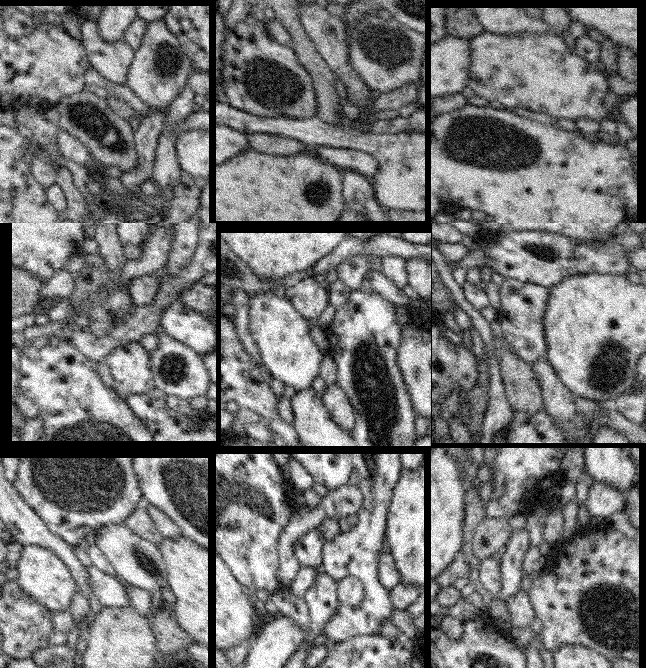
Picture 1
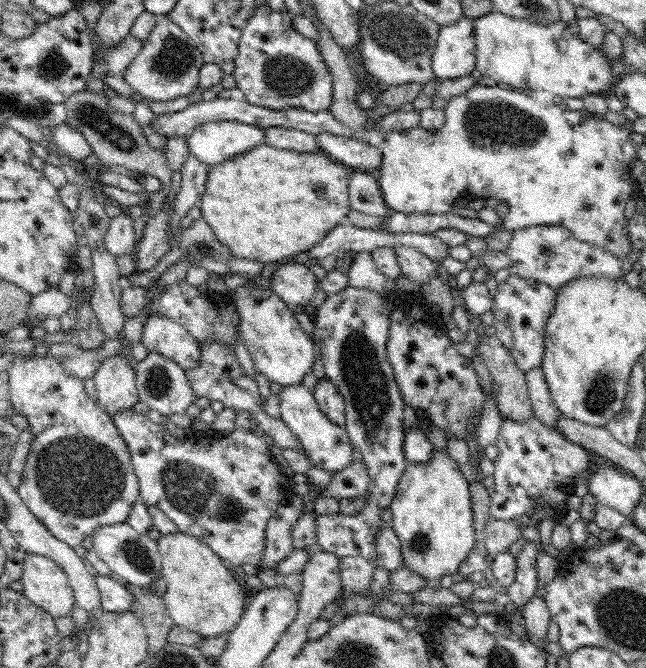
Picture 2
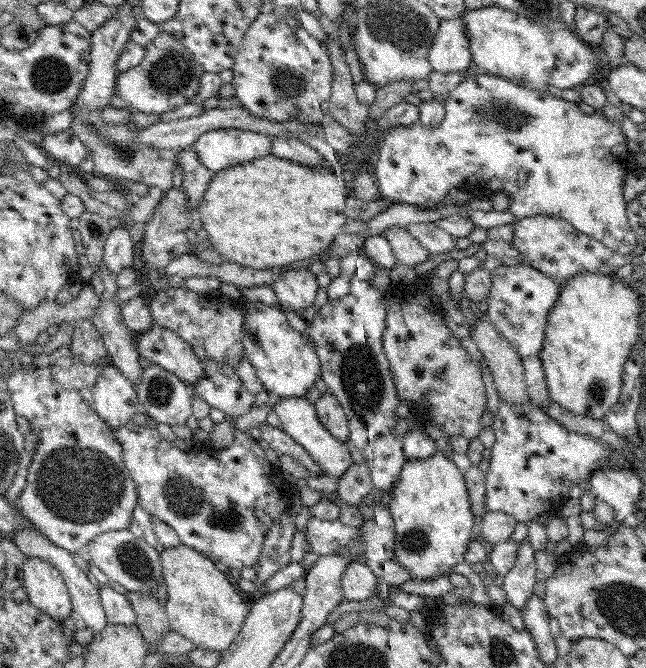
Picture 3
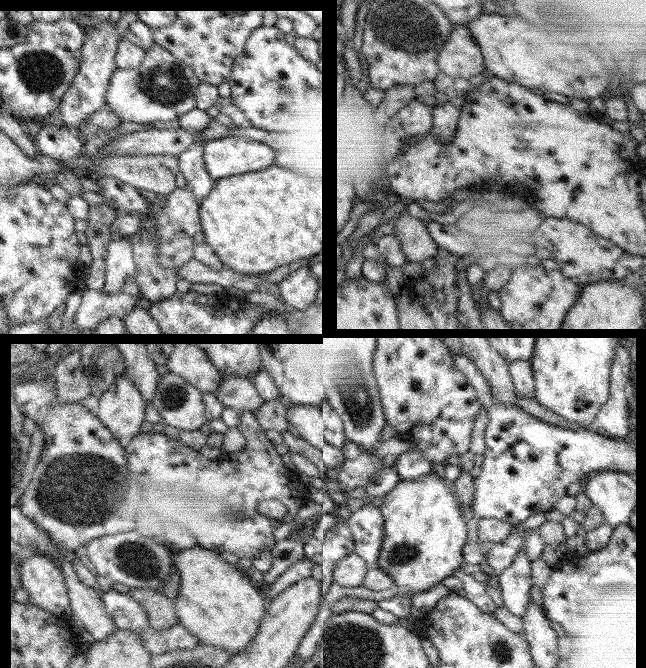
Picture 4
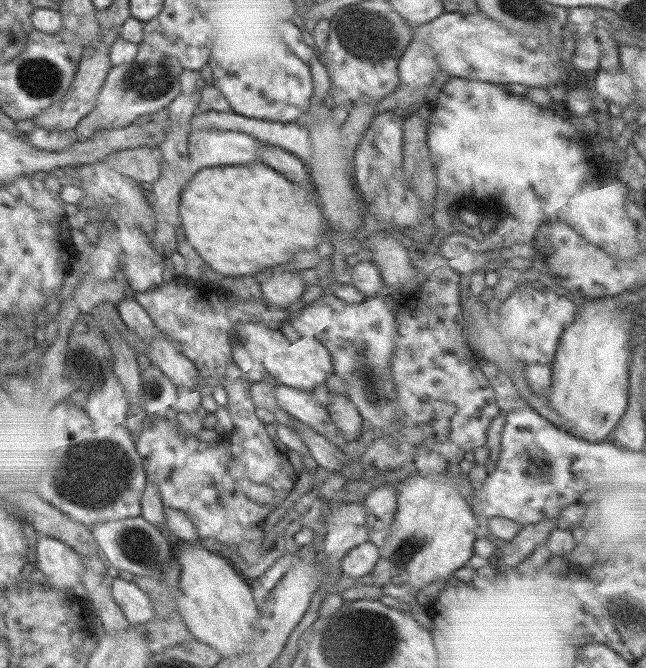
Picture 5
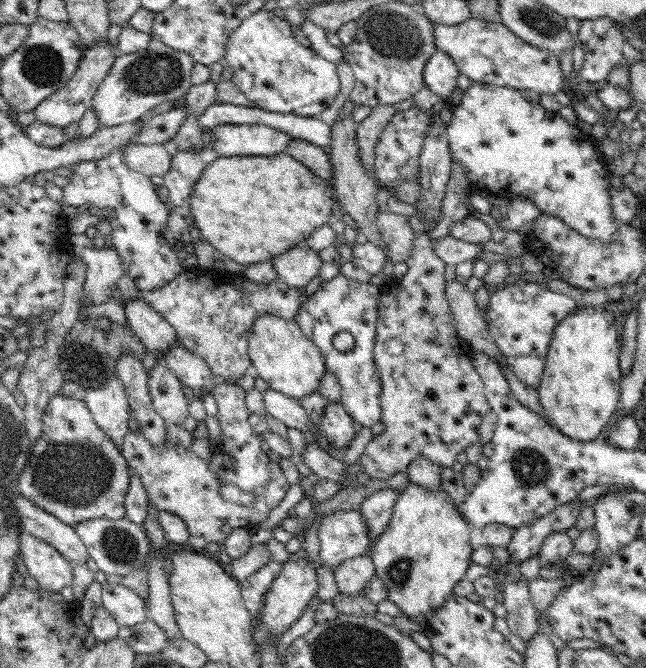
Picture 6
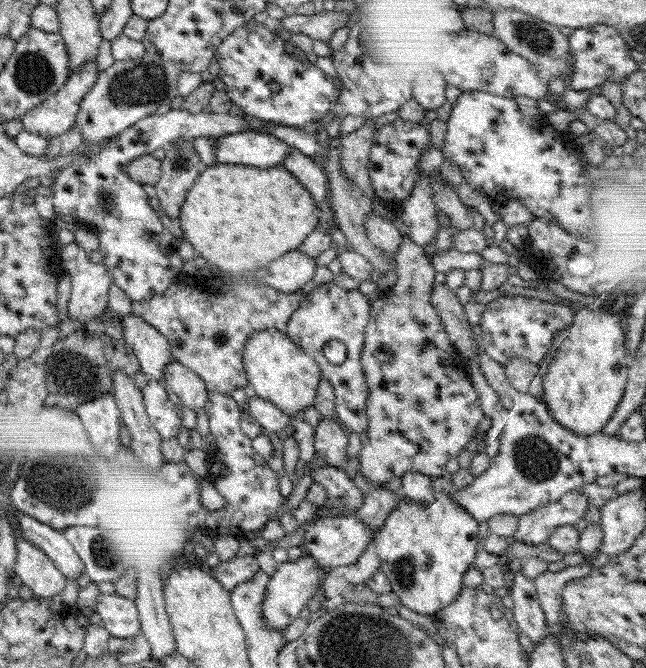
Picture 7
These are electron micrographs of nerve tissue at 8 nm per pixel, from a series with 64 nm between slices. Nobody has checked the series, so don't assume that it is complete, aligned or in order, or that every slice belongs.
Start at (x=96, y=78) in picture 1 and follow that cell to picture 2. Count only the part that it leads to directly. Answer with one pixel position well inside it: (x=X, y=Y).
(x=118, y=84)

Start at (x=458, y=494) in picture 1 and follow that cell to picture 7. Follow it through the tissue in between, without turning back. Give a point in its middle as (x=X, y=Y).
(x=429, y=543)

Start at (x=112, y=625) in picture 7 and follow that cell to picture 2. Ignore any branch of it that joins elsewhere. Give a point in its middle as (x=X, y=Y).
(x=115, y=598)

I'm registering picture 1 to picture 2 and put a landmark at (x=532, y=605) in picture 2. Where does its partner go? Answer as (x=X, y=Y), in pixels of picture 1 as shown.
(x=516, y=607)

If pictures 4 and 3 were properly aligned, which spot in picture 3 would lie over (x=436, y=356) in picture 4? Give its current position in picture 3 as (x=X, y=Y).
(x=445, y=340)

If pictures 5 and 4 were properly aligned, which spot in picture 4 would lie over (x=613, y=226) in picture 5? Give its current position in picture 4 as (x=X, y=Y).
(x=622, y=220)

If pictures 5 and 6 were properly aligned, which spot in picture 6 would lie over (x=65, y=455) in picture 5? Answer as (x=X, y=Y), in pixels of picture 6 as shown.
(x=45, y=453)

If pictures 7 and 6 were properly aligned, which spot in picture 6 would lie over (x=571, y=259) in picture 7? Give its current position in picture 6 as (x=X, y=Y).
(x=579, y=250)

